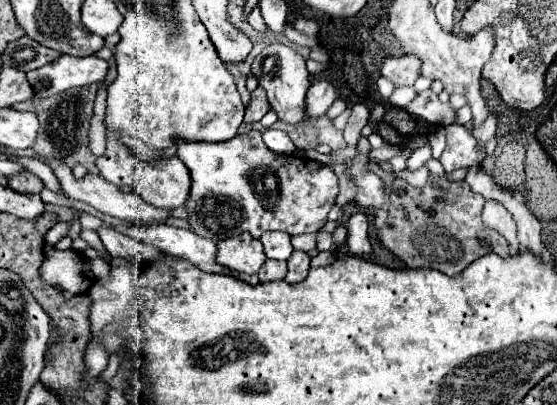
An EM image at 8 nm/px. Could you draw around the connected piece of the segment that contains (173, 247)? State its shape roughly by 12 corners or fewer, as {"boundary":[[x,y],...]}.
{"boundary":[[168,224],[136,226],[126,234],[180,256],[204,272],[224,274],[216,242]]}

